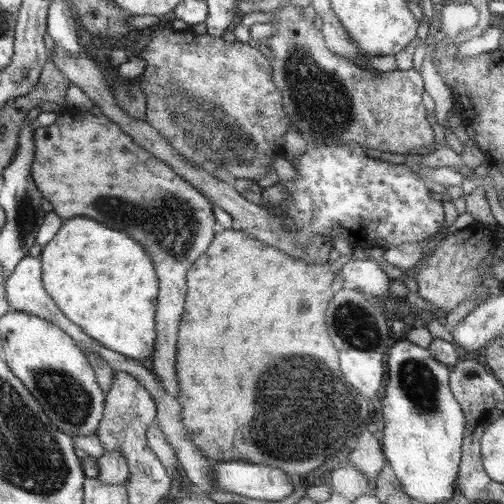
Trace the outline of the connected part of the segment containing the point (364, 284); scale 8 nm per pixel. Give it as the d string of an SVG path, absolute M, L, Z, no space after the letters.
M355 256L342 266L342 277L348 286L360 288L362 292L386 298L393 282L383 271L382 265L368 258Z

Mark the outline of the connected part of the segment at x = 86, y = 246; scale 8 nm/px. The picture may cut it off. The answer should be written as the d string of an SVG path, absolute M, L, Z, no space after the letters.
M80 216L64 219L56 236L43 247L39 258L43 265L43 286L60 310L75 322L88 336L102 346L131 359L147 363L155 352L157 273L144 248L124 232L116 232L96 220Z

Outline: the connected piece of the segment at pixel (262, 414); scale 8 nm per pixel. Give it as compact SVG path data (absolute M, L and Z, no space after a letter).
M225 228L217 231L210 248L192 265L187 273L188 310L184 310L184 326L180 326L180 354L176 354L176 370L180 370L180 394L176 396L176 400L180 404L181 424L188 432L188 440L200 448L200 452L206 458L212 458L216 462L240 460L279 467L292 476L292 482L298 483L308 472L318 468L326 460L326 456L334 454L340 446L344 446L346 440L352 438L358 432L358 428L366 422L368 404L352 386L346 386L346 378L340 372L338 350L330 342L326 328L326 312L330 300L335 297L332 284L337 271L338 268L330 261L319 265L307 263L292 255L284 254L284 251L276 250L267 243L260 242L247 231Z

